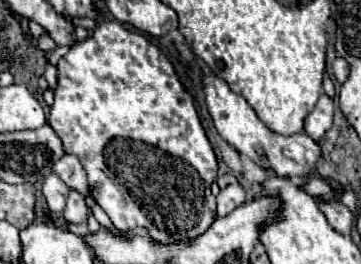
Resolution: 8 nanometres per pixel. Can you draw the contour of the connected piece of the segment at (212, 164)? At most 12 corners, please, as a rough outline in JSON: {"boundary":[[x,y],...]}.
{"boundary":[[119,21],[59,65],[49,125],[117,229],[217,217],[169,57]]}

